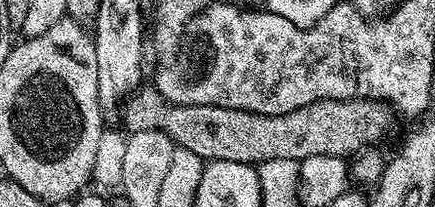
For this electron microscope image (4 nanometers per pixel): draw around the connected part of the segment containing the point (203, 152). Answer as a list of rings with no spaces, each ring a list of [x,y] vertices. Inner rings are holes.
[[[153,86],[139,87],[138,91],[131,92],[127,95],[124,101],[124,107],[122,112],[122,124],[126,127],[127,133],[139,132],[140,130],[148,130],[149,128],[155,128],[160,130],[164,134],[168,134],[168,138],[173,140],[175,145],[184,150],[192,150],[192,154],[196,154],[203,162],[209,162],[211,160],[223,160],[224,162],[244,162],[245,164],[259,165],[263,164],[265,160],[297,160],[301,162],[304,158],[312,158],[316,154],[332,154],[333,156],[345,157],[346,152],[349,154],[357,154],[359,152],[365,152],[378,146],[378,143],[389,134],[394,128],[394,120],[396,121],[396,113],[389,104],[383,102],[383,100],[363,100],[361,98],[356,100],[317,100],[312,102],[308,106],[300,106],[300,110],[292,110],[288,114],[280,114],[279,116],[273,116],[272,114],[256,114],[255,112],[249,112],[248,110],[236,110],[235,108],[225,108],[224,106],[196,106],[195,104],[172,104],[170,101],[165,100],[158,92],[157,88]]]

